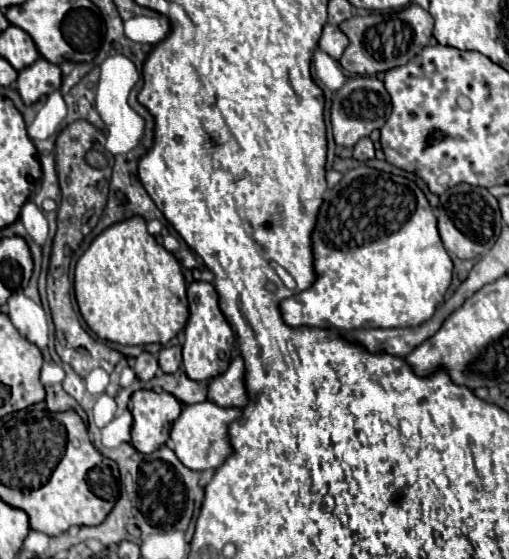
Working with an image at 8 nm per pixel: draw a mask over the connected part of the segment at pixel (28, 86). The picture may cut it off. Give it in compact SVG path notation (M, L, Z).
M40 57L18 75L18 93L26 105L40 101L44 95L60 89L62 73L60 67Z

